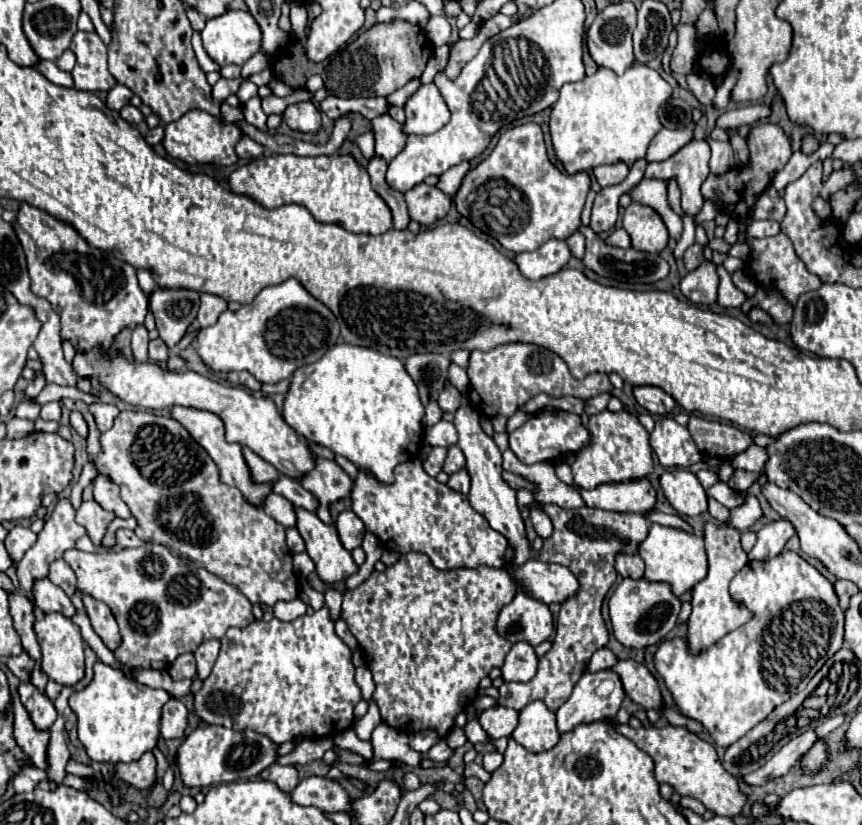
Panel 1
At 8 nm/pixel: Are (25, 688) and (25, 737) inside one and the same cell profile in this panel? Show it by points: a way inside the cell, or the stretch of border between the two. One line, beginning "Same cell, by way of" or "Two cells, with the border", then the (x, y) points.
Two cells, with the border (16, 691), (19, 693), (19, 698), (22, 700), (24, 707), (32, 715), (34, 725), (38, 729), (50, 730)

